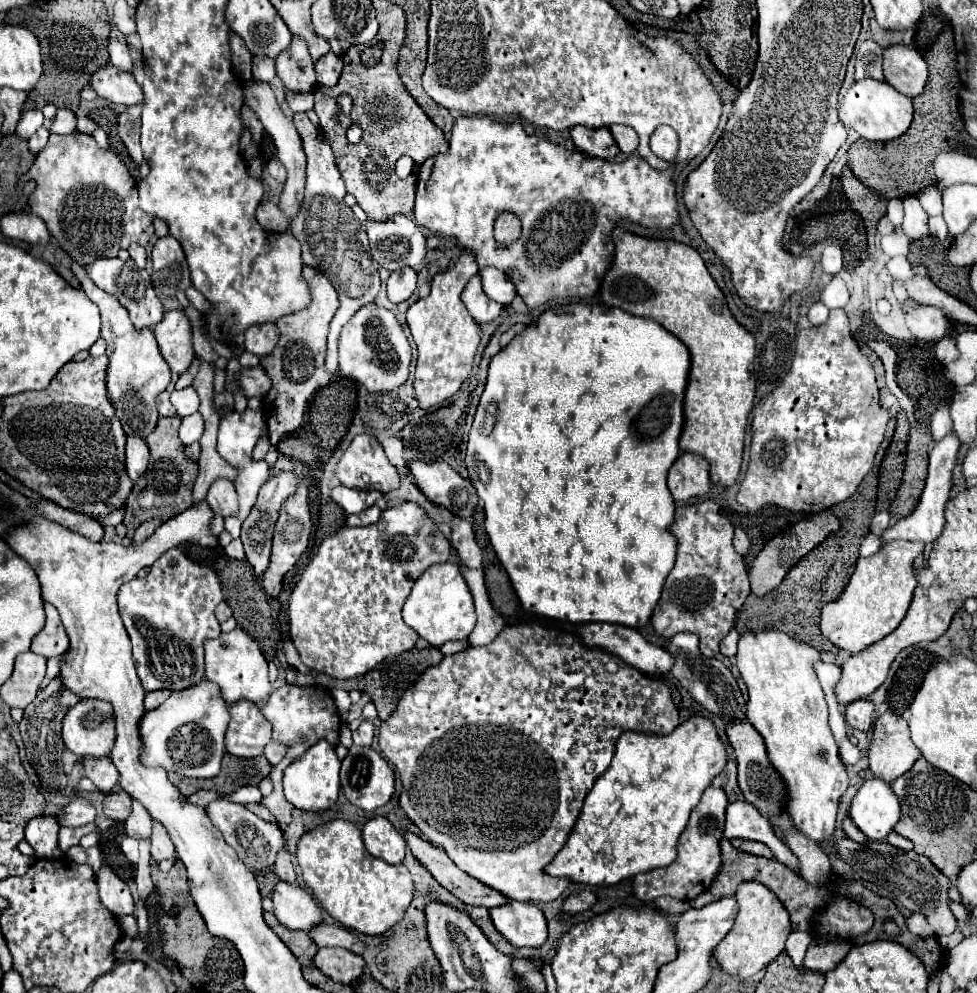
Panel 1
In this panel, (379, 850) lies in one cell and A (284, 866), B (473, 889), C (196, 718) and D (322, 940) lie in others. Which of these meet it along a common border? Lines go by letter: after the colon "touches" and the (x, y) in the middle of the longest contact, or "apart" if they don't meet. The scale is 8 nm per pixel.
A: apart
B: touches (404, 838)
C: apart
D: apart

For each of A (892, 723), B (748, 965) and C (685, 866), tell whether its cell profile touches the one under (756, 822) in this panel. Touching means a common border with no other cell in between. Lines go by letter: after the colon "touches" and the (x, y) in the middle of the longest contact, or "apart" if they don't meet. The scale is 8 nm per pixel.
A: apart
B: apart
C: touches (724, 820)

